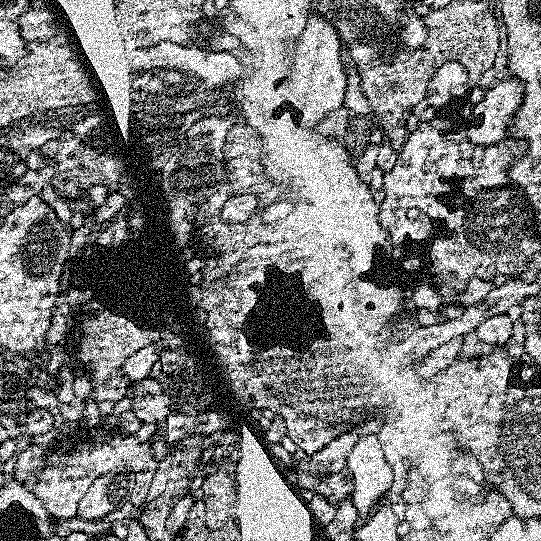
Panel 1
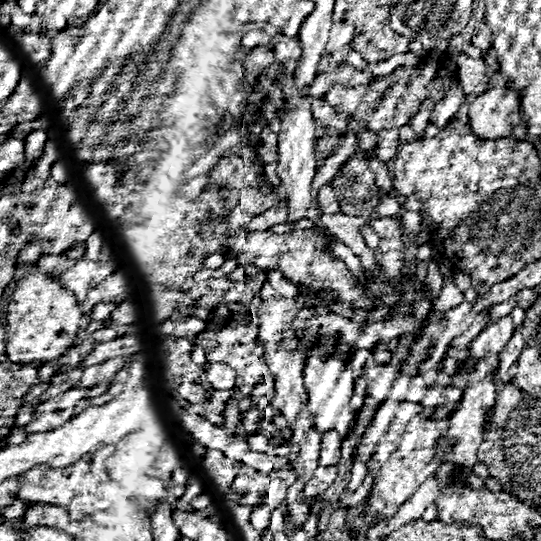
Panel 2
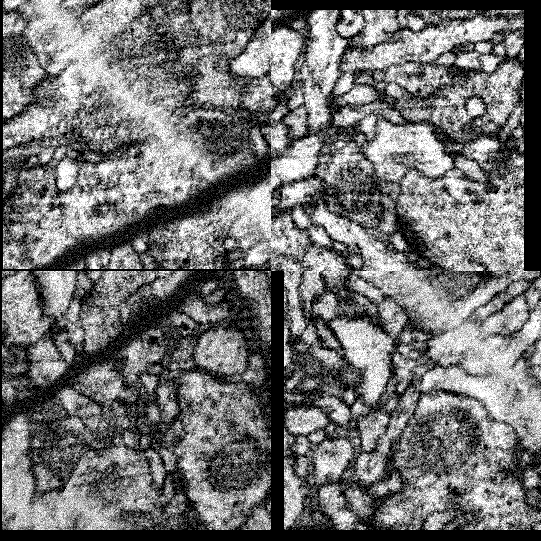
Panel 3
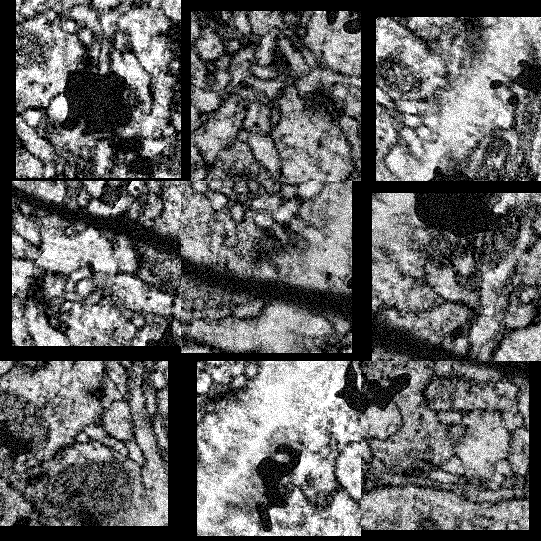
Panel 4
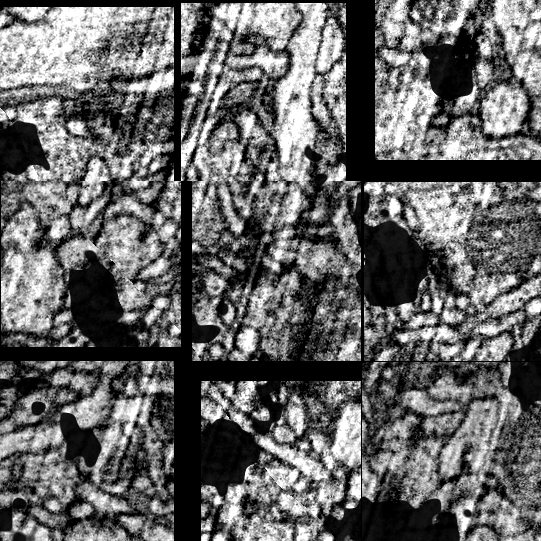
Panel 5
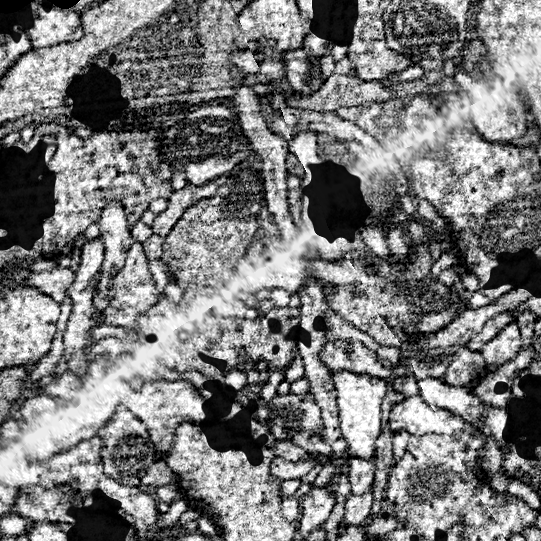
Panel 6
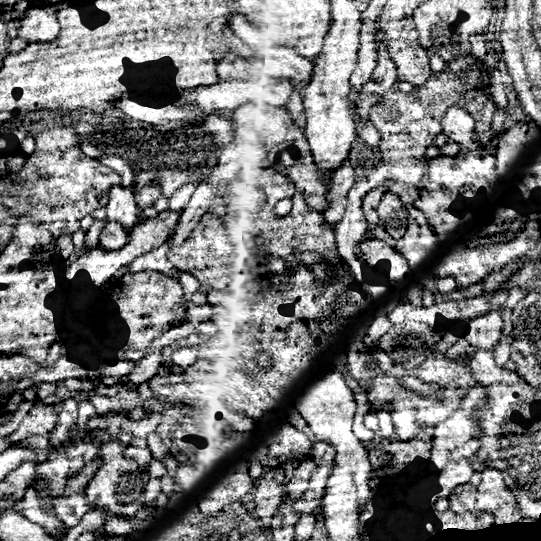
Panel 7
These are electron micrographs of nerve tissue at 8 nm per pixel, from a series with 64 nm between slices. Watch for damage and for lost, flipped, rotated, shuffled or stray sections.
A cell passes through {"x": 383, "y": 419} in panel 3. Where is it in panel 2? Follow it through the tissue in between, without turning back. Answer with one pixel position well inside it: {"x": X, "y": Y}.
{"x": 331, "y": 443}

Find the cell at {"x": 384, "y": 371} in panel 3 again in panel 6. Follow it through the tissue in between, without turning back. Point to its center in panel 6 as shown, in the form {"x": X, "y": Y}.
{"x": 360, "y": 397}

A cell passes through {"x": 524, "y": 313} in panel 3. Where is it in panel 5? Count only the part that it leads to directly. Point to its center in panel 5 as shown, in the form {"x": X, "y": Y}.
{"x": 493, "y": 352}

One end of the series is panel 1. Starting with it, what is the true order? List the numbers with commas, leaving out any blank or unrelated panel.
1, 4, 7, 5, 2, 6, 3

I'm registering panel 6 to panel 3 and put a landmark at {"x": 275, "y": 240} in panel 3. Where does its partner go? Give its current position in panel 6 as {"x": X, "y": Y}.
{"x": 50, "y": 501}

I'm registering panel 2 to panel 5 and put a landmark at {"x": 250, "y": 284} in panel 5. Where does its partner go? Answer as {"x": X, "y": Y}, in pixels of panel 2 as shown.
{"x": 221, "y": 321}

